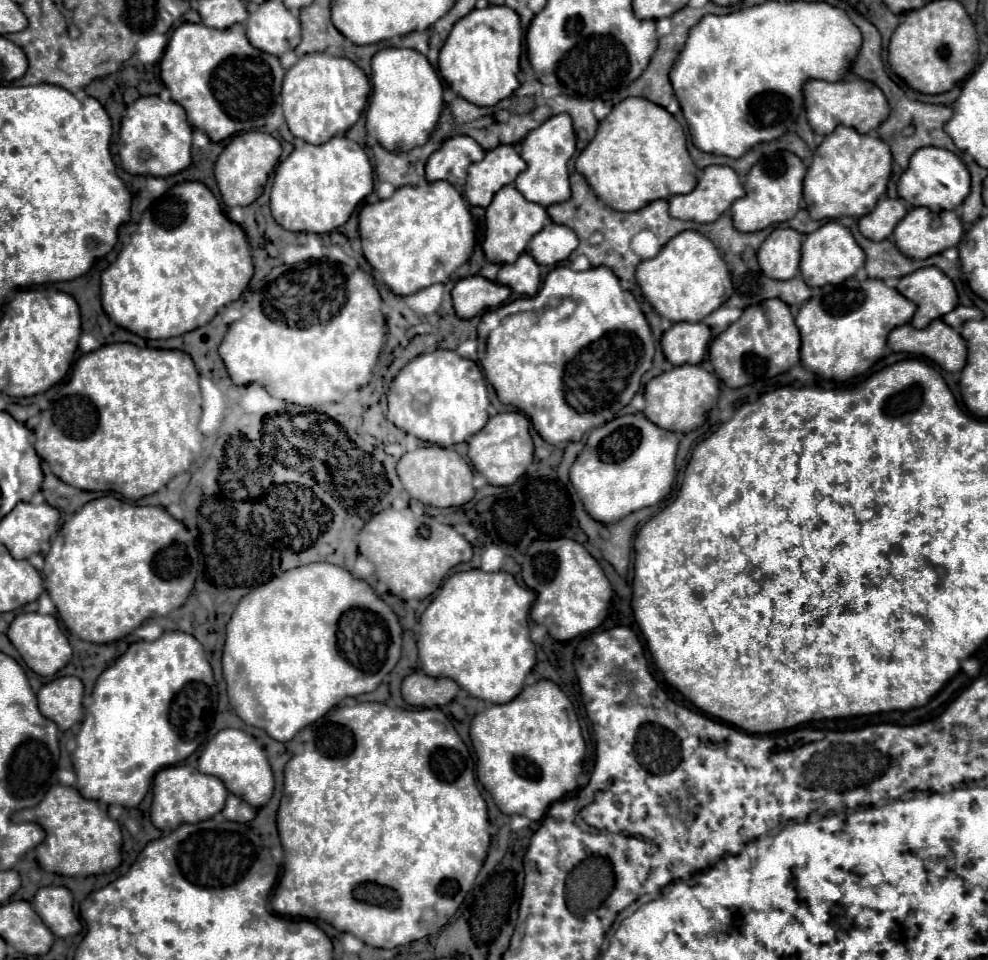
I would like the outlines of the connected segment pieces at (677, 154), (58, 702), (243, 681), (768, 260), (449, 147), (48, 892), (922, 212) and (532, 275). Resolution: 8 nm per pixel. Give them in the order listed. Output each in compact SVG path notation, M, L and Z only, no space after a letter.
M625 98L621 104L617 104L611 114L601 120L595 138L579 154L575 168L587 178L589 186L597 196L609 208L619 212L635 212L655 200L671 198L675 194L687 194L697 184L695 166L687 152L687 140L681 124L665 108L653 104L647 98Z
M63 676L47 682L39 690L37 700L41 714L53 720L63 732L83 718L83 684L75 676Z
M315 562L287 570L241 598L227 622L221 662L229 702L237 716L265 730L271 738L287 742L299 730L323 718L343 698L373 692L397 664L399 652L399 620L371 586L365 580L353 578L341 566Z
M775 228L757 250L757 260L765 276L791 280L799 274L803 236L793 228Z
M453 136L439 148L439 152L431 154L431 160L427 162L427 180L429 182L439 182L445 180L457 188L465 184L467 178L467 168L473 162L483 160L485 150L471 140L469 136Z
M65 886L39 888L33 900L35 912L43 924L59 938L73 936L81 930L81 922L73 912L73 896Z
M913 208L897 226L893 232L895 246L909 258L929 258L933 254L939 254L951 246L957 246L963 236L961 220L955 212L933 212L929 208Z
M523 252L517 258L517 262L501 266L501 270L497 274L497 282L503 284L503 286L509 286L517 294L533 296L533 294L537 294L537 290L541 286L539 266L535 264L535 260L533 260L531 254Z

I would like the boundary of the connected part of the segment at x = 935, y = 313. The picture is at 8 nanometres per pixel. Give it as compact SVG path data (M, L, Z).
M939 268L915 270L899 278L897 288L917 304L917 312L911 320L915 328L925 328L931 320L945 316L957 306L955 286Z

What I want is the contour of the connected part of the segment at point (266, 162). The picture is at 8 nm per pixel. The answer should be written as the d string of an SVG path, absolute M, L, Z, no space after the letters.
M241 132L231 138L215 162L215 180L225 206L249 206L265 188L271 170L279 162L281 144L267 132Z

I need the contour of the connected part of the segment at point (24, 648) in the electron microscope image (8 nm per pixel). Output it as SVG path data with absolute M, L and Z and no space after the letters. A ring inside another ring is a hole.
M25 612L25 614L17 614L13 618L13 622L9 624L7 630L7 638L11 640L11 644L15 646L15 650L21 654L23 662L41 676L53 676L55 672L59 672L69 660L71 660L71 646L67 636L61 632L59 622L55 616L43 616L37 612Z

